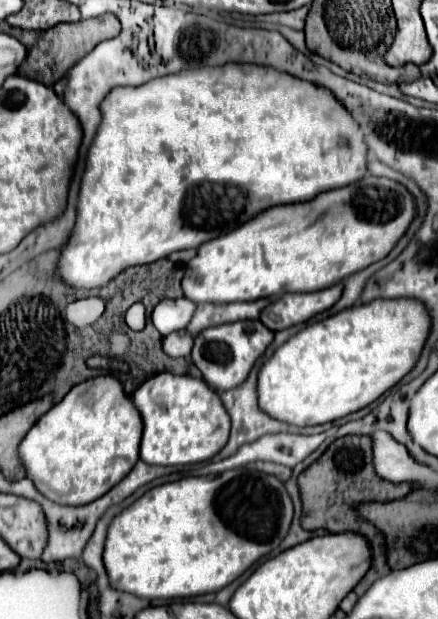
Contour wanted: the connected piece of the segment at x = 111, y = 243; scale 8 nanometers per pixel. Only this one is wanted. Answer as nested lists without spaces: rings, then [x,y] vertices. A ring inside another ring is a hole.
[[[228,62],[224,66],[204,66],[198,70],[182,70],[176,74],[168,74],[156,80],[150,80],[148,84],[136,86],[136,88],[114,88],[106,100],[102,102],[102,124],[98,128],[98,134],[94,138],[94,144],[88,152],[86,172],[80,186],[78,196],[78,216],[76,226],[68,238],[68,242],[62,248],[62,260],[58,264],[58,276],[66,280],[66,284],[74,284],[74,288],[98,288],[106,284],[106,280],[114,278],[122,268],[138,266],[138,264],[150,264],[160,258],[166,258],[172,252],[186,250],[186,248],[198,248],[200,244],[218,238],[226,232],[232,232],[234,228],[242,226],[246,220],[252,220],[256,214],[264,212],[266,208],[278,206],[278,204],[290,204],[290,202],[302,202],[312,200],[320,192],[326,192],[330,188],[342,188],[346,184],[358,182],[362,176],[366,176],[368,168],[368,146],[362,138],[360,124],[352,118],[352,114],[346,110],[346,106],[324,86],[318,86],[308,80],[300,80],[296,76],[290,76],[286,72],[280,72],[272,66],[262,64],[238,64]],[[204,166],[204,202],[202,202],[202,188],[200,188],[200,168]]]

